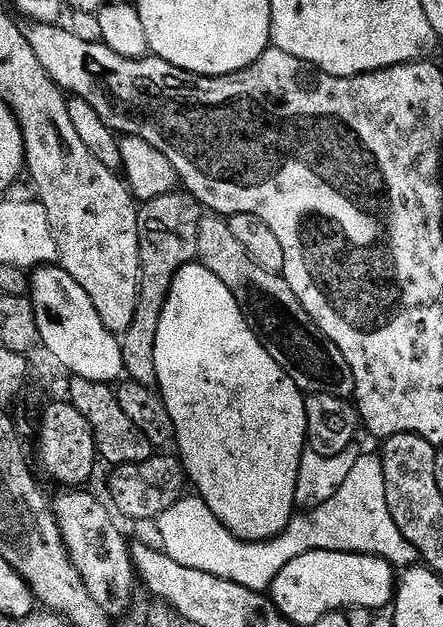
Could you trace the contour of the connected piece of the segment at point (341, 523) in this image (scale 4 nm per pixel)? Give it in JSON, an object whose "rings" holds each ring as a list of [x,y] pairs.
{"rings":[[[378,455],[359,456],[356,467],[352,467],[348,479],[344,479],[344,487],[340,487],[340,491],[336,491],[332,499],[328,499],[328,503],[320,503],[320,507],[299,512],[290,518],[288,527],[279,537],[269,537],[267,541],[242,541],[235,533],[228,531],[228,527],[224,527],[224,523],[220,523],[216,515],[212,515],[208,503],[204,503],[197,495],[183,496],[181,501],[168,507],[168,511],[164,511],[156,519],[157,525],[158,537],[162,540],[161,548],[169,557],[176,559],[176,563],[192,567],[196,571],[208,571],[208,575],[216,575],[225,581],[240,583],[259,591],[269,590],[277,575],[292,559],[310,551],[367,553],[382,557],[393,567],[414,567],[420,561],[416,547],[412,547],[412,543],[408,543],[408,539],[400,535],[400,527],[396,527],[392,511],[388,511],[388,499],[384,495],[384,467],[381,456]]]}

